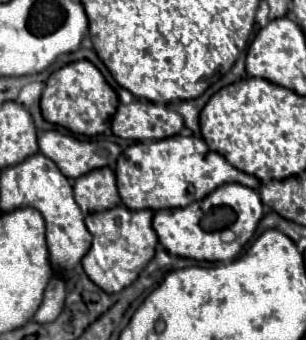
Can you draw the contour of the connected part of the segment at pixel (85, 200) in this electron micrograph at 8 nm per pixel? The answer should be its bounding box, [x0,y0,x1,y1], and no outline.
[73,167,121,215]

